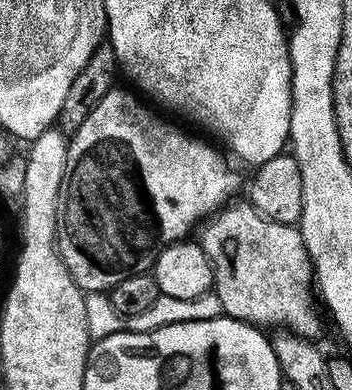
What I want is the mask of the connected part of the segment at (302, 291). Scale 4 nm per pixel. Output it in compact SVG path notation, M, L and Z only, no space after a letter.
M247 201L229 202L199 228L200 248L212 266L212 285L218 301L222 301L224 315L261 329L287 329L303 339L315 340L320 331L320 315L312 308L314 272L312 259L300 235L299 226L267 219Z

